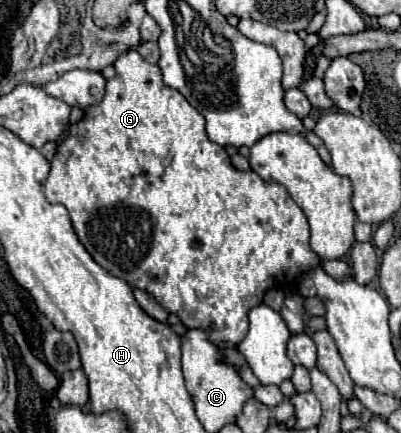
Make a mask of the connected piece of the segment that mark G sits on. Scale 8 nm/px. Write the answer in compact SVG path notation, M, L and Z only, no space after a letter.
M130 49L116 59L114 69L116 69L116 77L106 81L106 93L102 97L102 101L98 101L96 105L90 105L84 111L84 117L80 121L70 123L66 137L58 143L58 151L50 163L50 173L44 181L46 199L50 203L60 203L68 209L72 227L74 227L80 243L92 255L92 259L100 267L104 267L108 273L124 279L132 289L136 287L136 289L142 289L142 291L150 293L152 297L156 297L156 301L162 305L162 309L168 313L174 313L182 321L184 327L208 329L210 341L240 343L244 339L244 333L248 327L248 309L262 303L266 289L274 287L276 284L292 284L306 269L312 269L314 265L320 263L318 255L308 245L308 237L310 237L308 221L306 221L302 209L288 197L288 191L282 185L264 183L260 179L260 175L256 175L254 171L234 169L224 147L216 145L214 141L208 139L206 127L204 127L204 117L196 109L192 109L192 105L188 105L188 101L184 101L182 93L176 93L174 89L168 89L162 83L158 65L148 63L140 53Z

